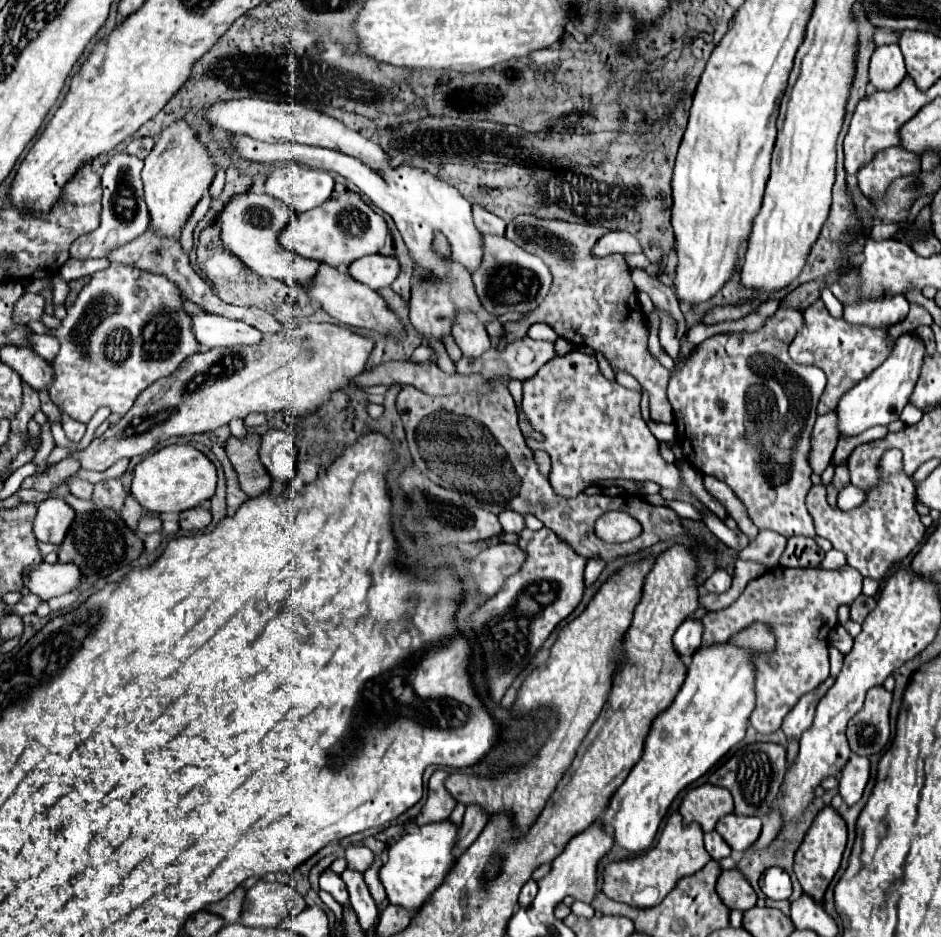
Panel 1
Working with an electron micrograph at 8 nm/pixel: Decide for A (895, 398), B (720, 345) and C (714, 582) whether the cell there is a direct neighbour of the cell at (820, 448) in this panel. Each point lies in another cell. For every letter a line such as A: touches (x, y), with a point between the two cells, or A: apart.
A: touches (836, 422)
B: touches (810, 445)
C: apart

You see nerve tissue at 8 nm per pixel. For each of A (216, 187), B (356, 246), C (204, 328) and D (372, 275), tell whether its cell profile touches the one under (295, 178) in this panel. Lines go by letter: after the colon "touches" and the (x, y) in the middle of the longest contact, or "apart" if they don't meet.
A: apart
B: touches (311, 208)
C: apart
D: apart

